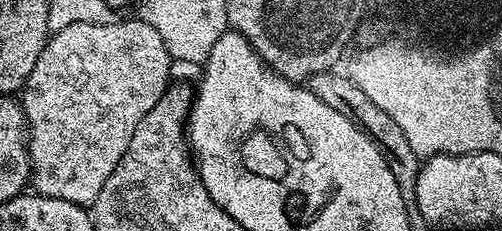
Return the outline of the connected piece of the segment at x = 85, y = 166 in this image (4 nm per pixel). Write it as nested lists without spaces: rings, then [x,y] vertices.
[[[114,19],[102,25],[71,23],[71,27],[52,34],[19,93],[27,126],[32,188],[42,197],[92,206],[99,191],[103,191],[103,183],[107,183],[111,171],[115,171],[119,159],[123,159],[131,135],[135,135],[135,127],[169,88],[169,72],[173,68],[175,62],[159,31],[140,19]]]

